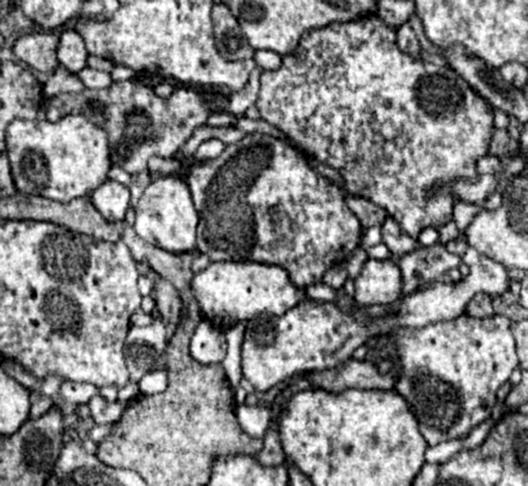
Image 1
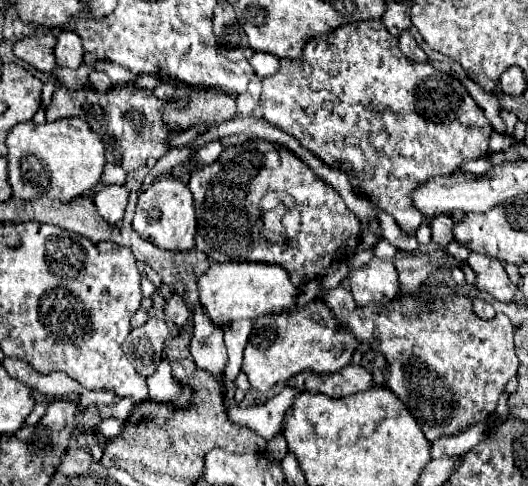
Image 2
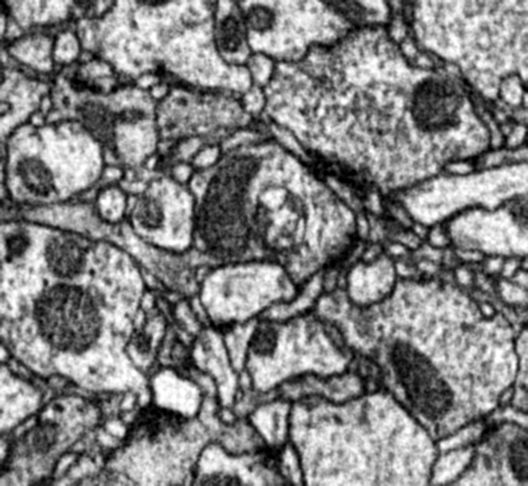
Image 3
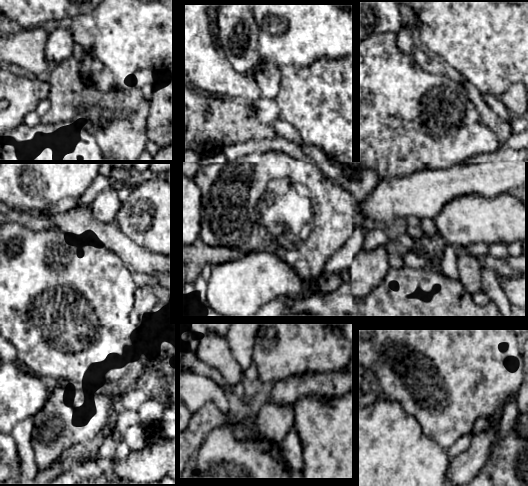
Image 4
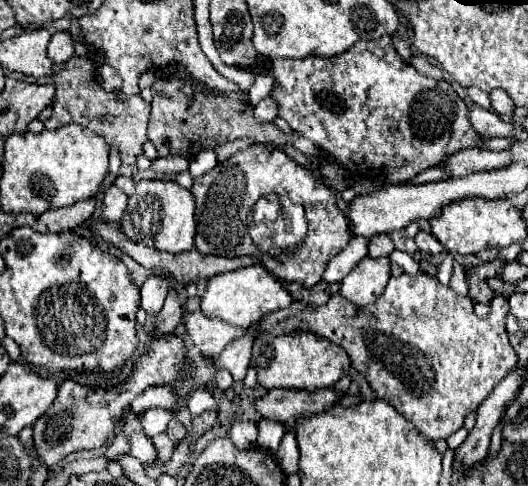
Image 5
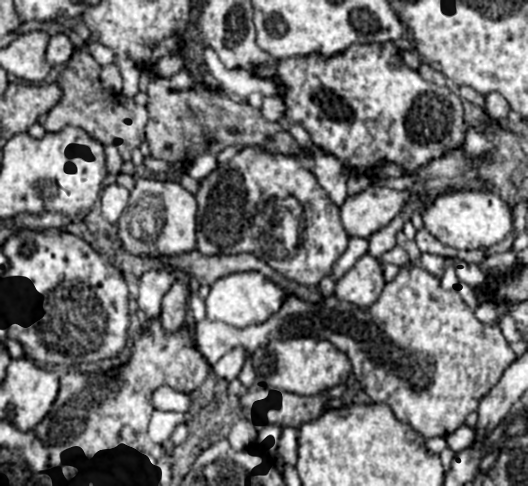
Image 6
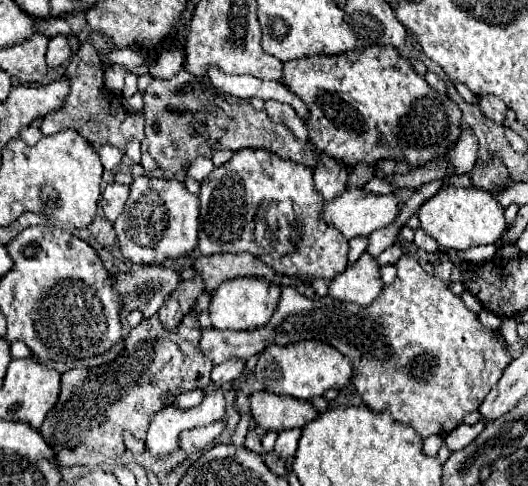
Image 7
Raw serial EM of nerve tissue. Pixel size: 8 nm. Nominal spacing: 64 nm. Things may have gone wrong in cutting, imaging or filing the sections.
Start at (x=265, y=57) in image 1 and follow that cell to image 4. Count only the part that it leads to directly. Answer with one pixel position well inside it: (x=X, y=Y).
(x=269, y=77)

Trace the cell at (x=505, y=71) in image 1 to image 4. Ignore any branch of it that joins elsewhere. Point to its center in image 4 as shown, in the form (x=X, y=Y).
(x=515, y=100)

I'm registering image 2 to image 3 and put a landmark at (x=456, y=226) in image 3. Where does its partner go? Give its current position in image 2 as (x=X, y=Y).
(x=456, y=226)

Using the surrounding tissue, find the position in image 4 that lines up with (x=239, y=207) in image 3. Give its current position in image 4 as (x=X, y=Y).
(x=245, y=198)

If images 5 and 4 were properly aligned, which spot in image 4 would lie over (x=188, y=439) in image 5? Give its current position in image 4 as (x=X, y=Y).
(x=191, y=431)

